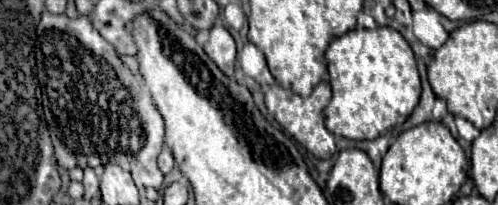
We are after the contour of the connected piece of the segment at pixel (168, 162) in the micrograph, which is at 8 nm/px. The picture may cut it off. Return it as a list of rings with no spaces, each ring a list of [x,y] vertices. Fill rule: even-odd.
[[[164,146],[162,154],[158,156],[158,166],[164,174],[168,174],[174,168],[174,158],[172,158],[172,150],[168,150],[168,146]]]

